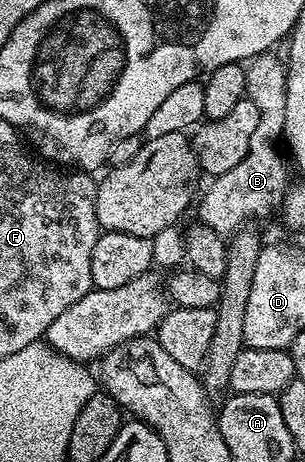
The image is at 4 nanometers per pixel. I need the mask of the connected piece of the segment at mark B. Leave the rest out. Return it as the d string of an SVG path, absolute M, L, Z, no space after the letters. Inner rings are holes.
M267 53L264 55L256 55L253 59L249 60L245 64L246 68L246 98L252 101L252 105L256 105L256 110L259 113L259 121L256 124L256 129L252 132L252 141L248 145L248 153L244 157L244 161L240 161L240 165L236 165L233 169L228 169L228 173L224 173L223 175L213 176L209 180L210 188L207 189L206 192L203 190L201 192L200 198L196 203L196 211L198 207L198 215L197 218L207 227L208 230L213 231L215 235L219 237L229 237L234 234L236 231L243 230L247 226L246 223L249 219L266 219L270 214L277 212L279 208L282 206L283 199L286 198L286 193L288 190L288 178L286 179L286 163L282 160L282 151L284 155L284 136L286 134L286 130L284 129L284 109L286 108L286 63L283 60L278 60L274 53Z

